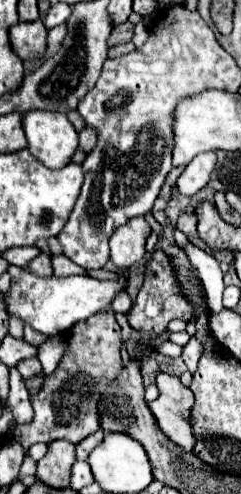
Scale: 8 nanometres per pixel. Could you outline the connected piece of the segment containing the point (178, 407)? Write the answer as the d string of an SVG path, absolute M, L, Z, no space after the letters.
M163 373L157 375L157 387L159 397L153 403L149 403L149 407L161 431L183 451L193 451L195 435L191 429L191 389L183 387L177 377L169 377Z

